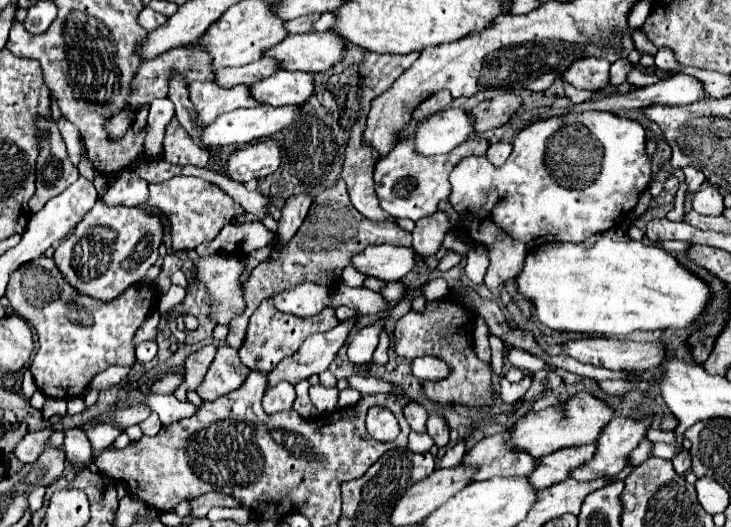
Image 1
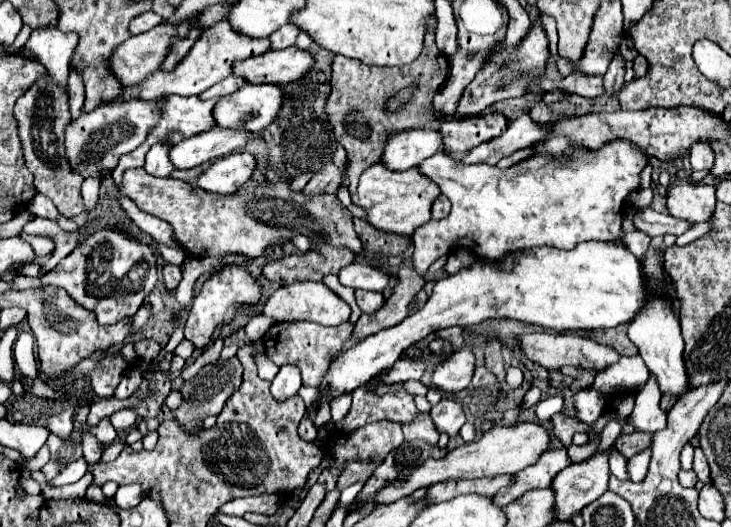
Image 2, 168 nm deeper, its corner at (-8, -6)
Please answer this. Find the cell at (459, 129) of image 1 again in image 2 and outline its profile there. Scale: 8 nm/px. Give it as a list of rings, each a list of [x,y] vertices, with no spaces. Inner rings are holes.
[[[408,130],[388,136],[380,164],[388,170],[408,170],[420,160],[440,152],[442,136],[438,130]]]

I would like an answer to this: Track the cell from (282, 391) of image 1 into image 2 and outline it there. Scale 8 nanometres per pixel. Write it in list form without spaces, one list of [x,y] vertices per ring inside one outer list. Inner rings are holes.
[[[286,364],[280,368],[280,372],[274,376],[272,380],[272,386],[270,386],[270,392],[276,400],[286,400],[290,396],[294,396],[302,386],[302,380],[300,380],[300,370],[292,364]]]

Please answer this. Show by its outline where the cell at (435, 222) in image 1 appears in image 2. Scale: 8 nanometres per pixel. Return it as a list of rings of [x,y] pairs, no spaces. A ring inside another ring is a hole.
[[[550,140],[548,144],[536,146],[538,154],[510,166],[506,170],[500,170],[496,166],[486,164],[472,164],[464,166],[458,160],[450,160],[444,152],[438,152],[430,156],[428,160],[422,160],[416,168],[420,174],[430,178],[438,184],[440,192],[450,198],[452,212],[438,222],[428,222],[420,226],[414,234],[414,268],[422,276],[434,264],[436,258],[442,254],[450,254],[456,248],[468,248],[480,258],[488,260],[500,260],[504,254],[520,248],[534,248],[534,246],[552,246],[552,248],[574,248],[578,242],[594,240],[594,242],[610,242],[620,244],[626,250],[630,250],[634,256],[642,256],[648,246],[650,238],[646,234],[636,232],[624,232],[622,230],[622,208],[628,194],[640,188],[640,172],[646,166],[648,158],[640,148],[634,144],[628,144],[628,140],[614,140],[612,144],[606,144],[600,148],[600,152],[576,152],[576,148],[568,148],[564,140]]]

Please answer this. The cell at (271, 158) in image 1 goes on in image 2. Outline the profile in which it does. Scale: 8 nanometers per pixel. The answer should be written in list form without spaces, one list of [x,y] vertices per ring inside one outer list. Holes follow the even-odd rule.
[[[232,152],[230,156],[216,160],[208,170],[204,170],[196,178],[194,186],[212,194],[232,194],[246,180],[250,180],[254,170],[256,170],[256,160],[252,154]]]

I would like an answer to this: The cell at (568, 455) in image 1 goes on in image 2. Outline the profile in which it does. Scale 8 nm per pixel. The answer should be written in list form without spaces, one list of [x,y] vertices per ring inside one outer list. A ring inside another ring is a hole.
[[[552,448],[552,450],[544,452],[536,464],[516,472],[510,486],[496,492],[492,496],[492,500],[496,506],[504,506],[504,504],[510,504],[512,500],[520,498],[528,490],[548,488],[548,484],[552,484],[556,472],[564,470],[566,466],[570,466],[570,458],[568,458],[566,450],[564,448]]]

